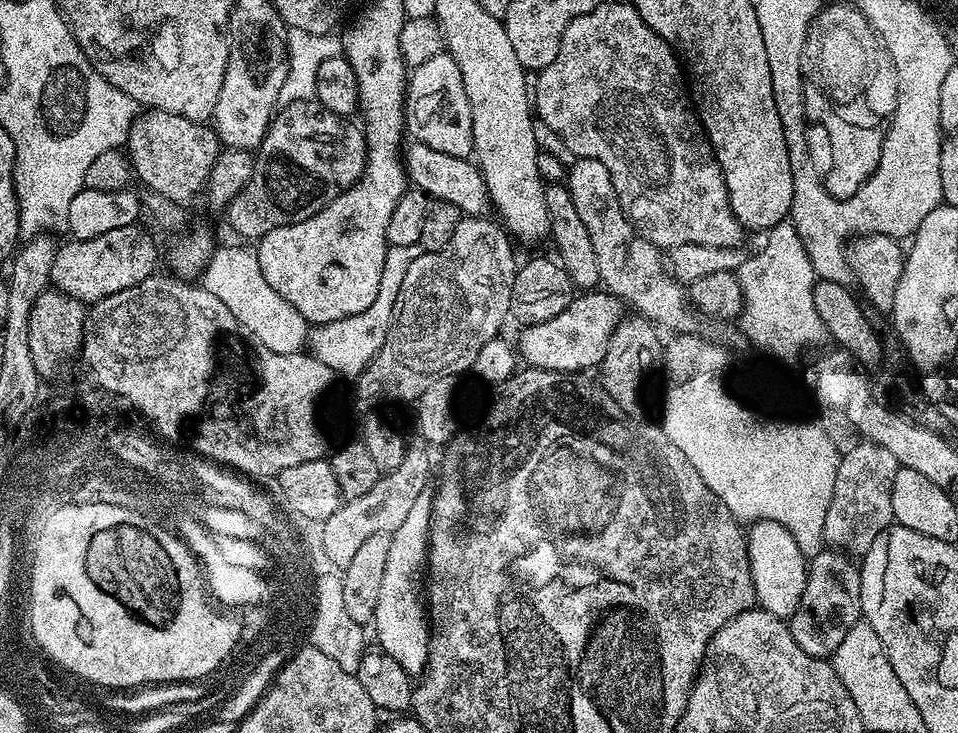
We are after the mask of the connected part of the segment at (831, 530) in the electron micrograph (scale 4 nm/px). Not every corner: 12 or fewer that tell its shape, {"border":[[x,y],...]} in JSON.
{"border":[[856,442],[834,474],[829,549],[862,558],[892,519],[900,463]]}

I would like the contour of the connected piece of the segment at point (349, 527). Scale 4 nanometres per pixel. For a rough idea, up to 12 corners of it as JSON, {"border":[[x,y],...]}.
{"border":[[423,443],[362,498],[323,521],[333,569],[350,566],[373,534],[391,534],[425,495],[432,460]]}

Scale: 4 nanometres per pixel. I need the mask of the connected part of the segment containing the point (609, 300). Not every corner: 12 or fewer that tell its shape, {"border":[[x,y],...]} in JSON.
{"border":[[607,290],[519,329],[525,365],[599,369],[625,312]]}

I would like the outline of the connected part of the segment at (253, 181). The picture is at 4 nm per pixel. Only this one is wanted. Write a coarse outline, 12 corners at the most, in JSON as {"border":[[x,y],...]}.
{"border":[[315,98],[283,105],[226,205],[256,242],[350,190],[363,131]]}

